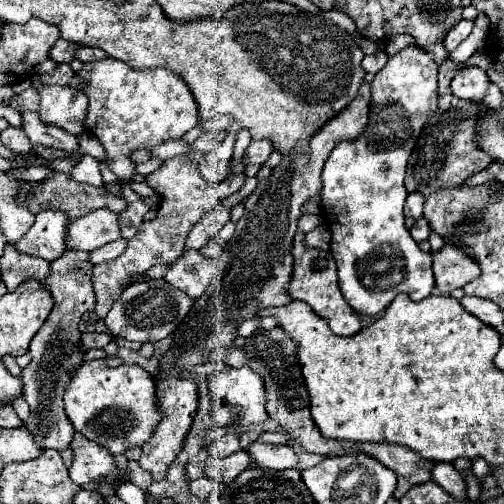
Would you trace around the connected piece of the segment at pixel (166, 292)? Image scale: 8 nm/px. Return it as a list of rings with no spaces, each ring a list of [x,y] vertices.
[[[164,279],[136,281],[112,305],[112,309],[104,317],[104,323],[116,337],[122,337],[128,341],[138,341],[138,343],[146,343],[146,341],[156,343],[164,337],[168,337],[178,327],[178,323],[190,311],[192,303],[194,303],[192,297],[188,297],[184,291],[168,285]]]

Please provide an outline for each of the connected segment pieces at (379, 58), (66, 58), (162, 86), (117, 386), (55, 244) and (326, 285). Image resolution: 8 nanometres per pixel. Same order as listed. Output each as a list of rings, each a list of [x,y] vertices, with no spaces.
[[[378,51],[378,53],[372,53],[372,55],[366,55],[362,59],[362,69],[370,75],[376,75],[388,61],[388,55],[384,51]]]
[[[60,39],[60,41],[56,41],[50,57],[52,57],[56,63],[70,63],[70,61],[74,59],[74,55],[76,55],[78,49],[82,49],[82,45],[76,45],[76,43],[72,43],[72,41]]]
[[[102,59],[96,63],[86,63],[84,71],[78,73],[80,81],[86,81],[86,89],[80,89],[88,95],[88,117],[86,117],[86,129],[92,131],[100,143],[106,149],[106,163],[112,169],[112,173],[120,175],[122,181],[128,181],[134,175],[134,163],[130,161],[130,151],[134,149],[150,149],[160,141],[168,139],[182,139],[186,131],[198,125],[198,105],[186,85],[184,79],[180,79],[178,73],[164,67],[154,69],[132,69],[124,61],[118,59]]]
[[[84,361],[64,393],[66,415],[72,427],[86,439],[112,449],[114,455],[120,455],[128,447],[144,445],[148,435],[152,435],[154,425],[160,421],[154,391],[152,375],[138,365],[108,367],[104,361]]]
[[[44,209],[36,215],[36,221],[28,229],[28,233],[16,243],[16,249],[20,249],[26,255],[54,261],[66,251],[68,225],[68,213],[60,209]]]
[[[302,231],[296,233],[294,247],[292,247],[294,269],[292,269],[292,277],[290,277],[290,283],[288,283],[288,295],[292,299],[300,299],[300,301],[308,303],[316,315],[320,315],[322,319],[328,321],[328,325],[330,325],[334,335],[342,335],[342,337],[356,335],[362,329],[362,323],[358,321],[358,317],[354,315],[352,307],[346,303],[346,299],[340,293],[338,275],[336,275],[336,263],[332,259],[330,251],[318,251],[318,249],[304,247],[302,235],[304,235]]]

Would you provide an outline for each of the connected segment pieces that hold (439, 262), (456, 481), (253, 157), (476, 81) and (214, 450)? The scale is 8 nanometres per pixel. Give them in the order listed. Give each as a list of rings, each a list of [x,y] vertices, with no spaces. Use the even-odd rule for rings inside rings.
[[[444,245],[434,255],[434,279],[442,295],[450,295],[452,289],[464,287],[480,275],[480,265],[462,247]]]
[[[434,463],[432,477],[452,497],[456,497],[456,499],[468,499],[466,481],[464,481],[464,477],[450,463]]]
[[[262,139],[262,141],[252,141],[248,145],[248,149],[244,151],[244,163],[258,163],[262,165],[264,161],[268,161],[272,153],[272,141],[270,139]]]
[[[464,67],[456,73],[450,83],[450,89],[460,99],[484,99],[490,79],[480,67]]]
[[[224,435],[222,439],[218,439],[212,445],[208,445],[208,453],[212,457],[220,457],[220,459],[236,453],[238,449],[240,449],[240,445],[238,445],[238,437],[236,435]]]

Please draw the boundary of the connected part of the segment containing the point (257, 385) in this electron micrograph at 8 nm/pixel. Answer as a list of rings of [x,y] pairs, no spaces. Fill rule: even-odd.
[[[240,367],[240,369],[224,369],[220,373],[214,373],[208,377],[208,389],[212,395],[212,417],[218,427],[224,427],[226,433],[242,433],[250,425],[262,425],[268,421],[266,411],[266,393],[264,383],[252,369]]]

